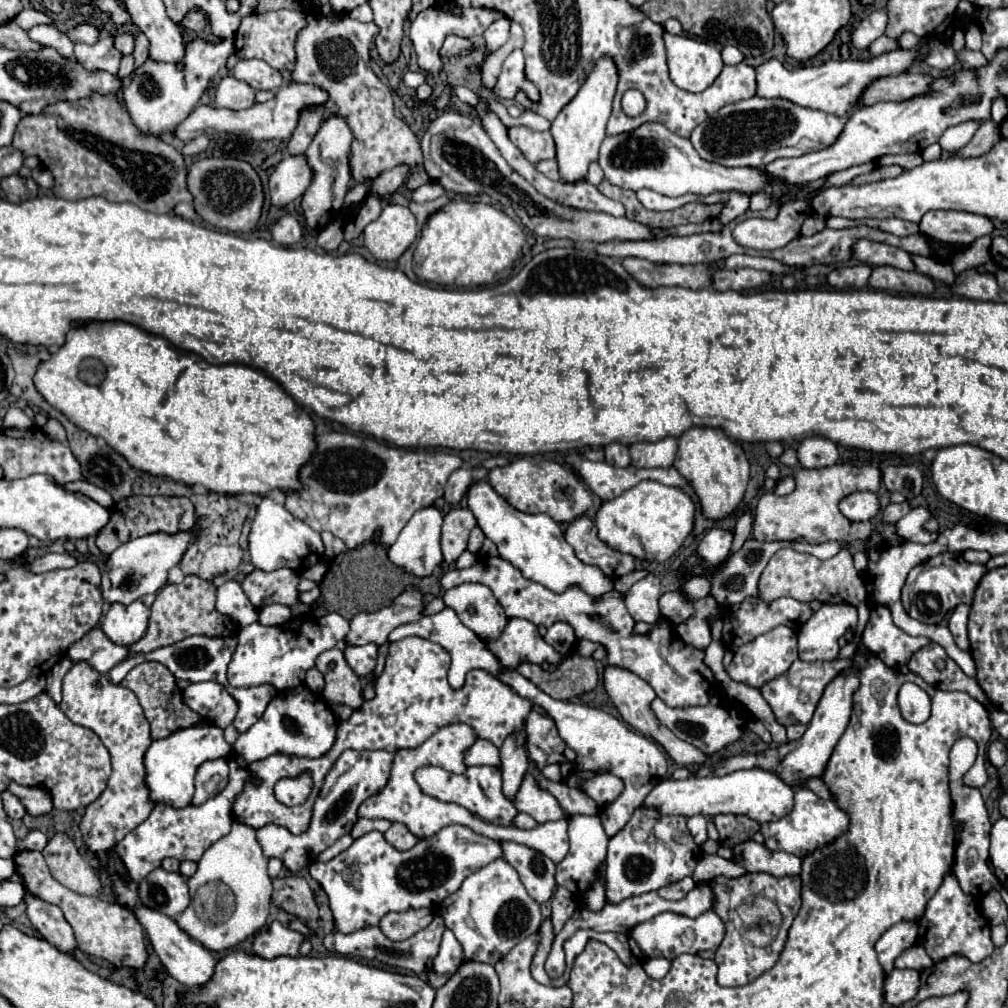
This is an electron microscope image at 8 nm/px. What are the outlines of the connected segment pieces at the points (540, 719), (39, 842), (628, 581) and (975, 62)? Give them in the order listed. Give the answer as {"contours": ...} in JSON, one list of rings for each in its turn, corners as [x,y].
{"contours":[[[[532,710],[528,716],[528,732],[526,732],[528,746],[536,746],[546,754],[546,764],[550,762],[574,762],[576,754],[568,748],[568,744],[560,738],[556,724],[552,718],[544,716],[542,712]]],[[[31,830],[24,839],[17,841],[16,850],[17,852],[24,850],[38,850],[38,852],[42,852],[42,850],[44,850],[44,846],[46,846],[46,842],[48,842],[48,838],[46,838],[40,830]]],[[[640,570],[640,572],[632,572],[632,574],[626,574],[624,578],[616,578],[614,580],[614,590],[616,592],[628,592],[630,590],[630,586],[636,582],[636,580],[640,580],[640,578],[644,578],[644,574],[648,574],[646,570]]],[[[958,50],[956,52],[958,56],[958,62],[964,66],[964,68],[980,68],[980,66],[984,66],[988,60],[982,56],[982,52],[972,52],[972,50]]]]}

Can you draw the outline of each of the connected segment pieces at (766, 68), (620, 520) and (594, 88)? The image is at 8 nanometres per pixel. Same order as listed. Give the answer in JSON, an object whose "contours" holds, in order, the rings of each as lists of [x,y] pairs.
{"contours":[[[[894,50],[888,54],[880,54],[872,60],[860,62],[860,60],[844,60],[844,62],[826,62],[822,66],[810,66],[810,68],[794,68],[788,70],[780,60],[772,58],[756,68],[756,80],[758,80],[758,92],[760,98],[784,98],[804,108],[816,108],[824,110],[836,116],[846,116],[852,106],[860,102],[862,90],[880,76],[900,74],[910,68],[910,64],[916,60],[916,52],[910,50]]],[[[644,480],[634,488],[626,490],[622,496],[608,500],[596,512],[598,538],[610,548],[630,554],[638,560],[668,560],[692,532],[694,524],[694,502],[680,488],[664,486],[652,480]]],[[[610,56],[596,60],[592,72],[586,76],[578,94],[562,108],[562,112],[552,122],[550,134],[556,142],[556,160],[560,166],[560,176],[566,182],[576,182],[586,176],[588,164],[598,160],[598,148],[606,138],[606,122],[612,112],[612,100],[618,84],[618,68]]]]}

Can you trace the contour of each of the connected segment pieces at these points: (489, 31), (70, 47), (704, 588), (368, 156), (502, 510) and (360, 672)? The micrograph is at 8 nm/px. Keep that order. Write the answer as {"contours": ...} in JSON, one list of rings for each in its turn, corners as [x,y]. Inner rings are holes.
{"contours":[[[[500,18],[500,20],[492,22],[492,24],[486,28],[484,38],[486,38],[486,48],[488,48],[488,52],[498,50],[498,48],[508,40],[508,30],[510,30],[510,20],[508,20],[508,18]]],[[[34,26],[32,30],[28,30],[28,36],[34,42],[40,42],[40,44],[56,48],[62,58],[72,58],[74,56],[74,44],[56,26]]],[[[688,578],[684,582],[684,592],[688,594],[688,598],[704,598],[710,594],[710,578]]],[[[308,16],[308,26],[298,34],[296,42],[296,68],[292,72],[294,82],[308,82],[316,84],[330,92],[328,106],[322,106],[320,110],[304,110],[298,128],[294,130],[290,142],[288,142],[288,154],[300,156],[306,152],[308,144],[320,130],[320,124],[328,120],[330,116],[340,116],[348,124],[348,128],[354,134],[352,150],[350,150],[350,172],[352,178],[358,184],[364,184],[366,180],[378,178],[382,172],[392,170],[400,164],[410,166],[410,172],[406,176],[406,186],[410,192],[430,182],[424,160],[422,160],[422,148],[418,136],[400,120],[394,116],[392,108],[392,94],[388,86],[384,86],[378,76],[372,72],[368,64],[368,52],[374,36],[380,32],[380,28],[374,22],[362,24],[358,20],[352,20],[350,16],[334,16],[334,18],[316,18]]],[[[488,482],[472,484],[466,500],[486,538],[490,538],[498,546],[498,552],[504,560],[520,566],[522,574],[528,580],[548,586],[552,592],[564,592],[570,584],[578,584],[584,592],[596,598],[612,590],[610,578],[604,578],[604,574],[600,574],[596,566],[584,566],[576,558],[572,546],[568,546],[568,542],[564,540],[562,528],[548,514],[524,514],[512,508]]],[[[364,644],[364,646],[348,646],[344,650],[348,666],[354,670],[358,678],[364,678],[374,672],[376,668],[376,656],[378,656],[378,646],[376,644]]]]}

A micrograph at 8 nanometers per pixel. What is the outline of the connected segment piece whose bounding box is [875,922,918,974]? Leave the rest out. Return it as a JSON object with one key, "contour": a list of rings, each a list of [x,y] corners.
{"contour":[[[898,922],[880,937],[875,944],[878,960],[886,974],[894,970],[894,960],[916,942],[918,924],[916,922]]]}

